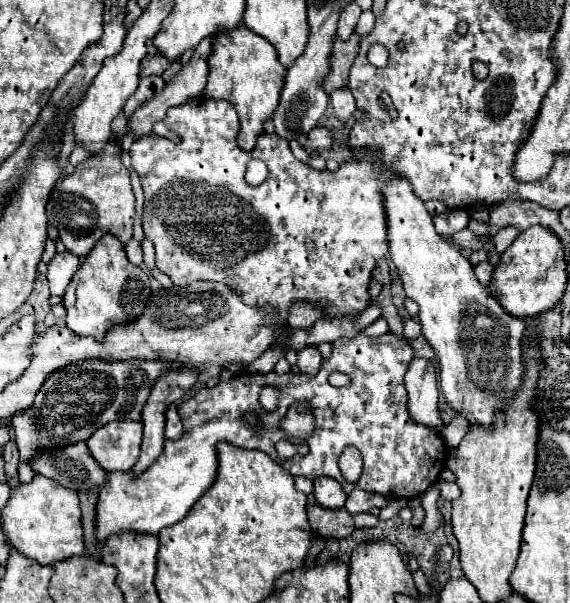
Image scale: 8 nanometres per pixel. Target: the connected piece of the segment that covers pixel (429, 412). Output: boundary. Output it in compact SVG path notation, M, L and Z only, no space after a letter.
M414 358L406 372L408 412L416 422L442 430L442 418L438 412L438 378L436 368L430 360Z

